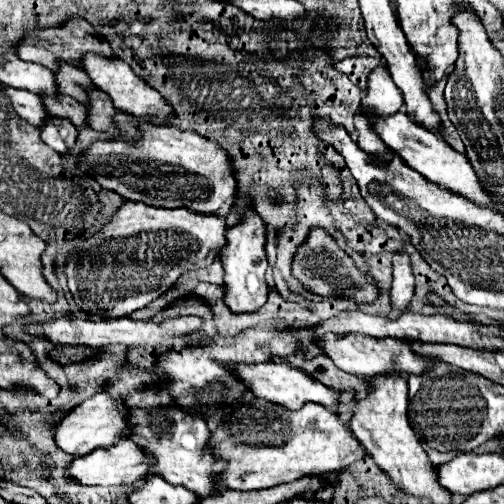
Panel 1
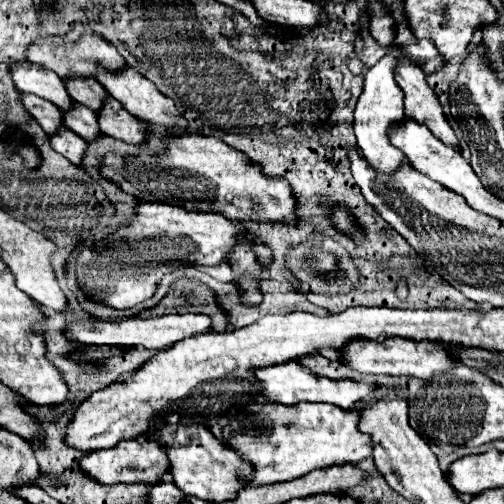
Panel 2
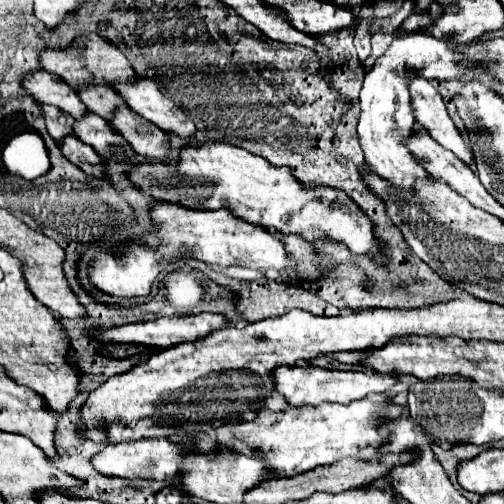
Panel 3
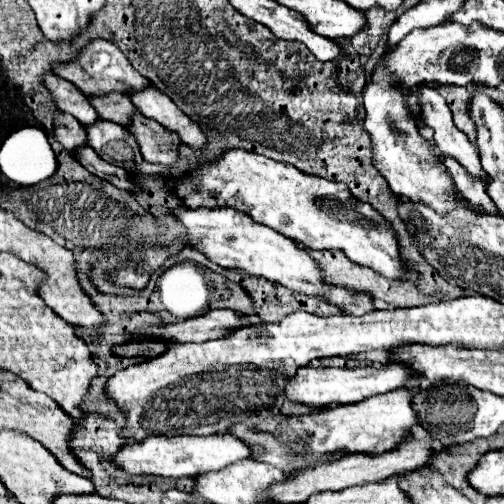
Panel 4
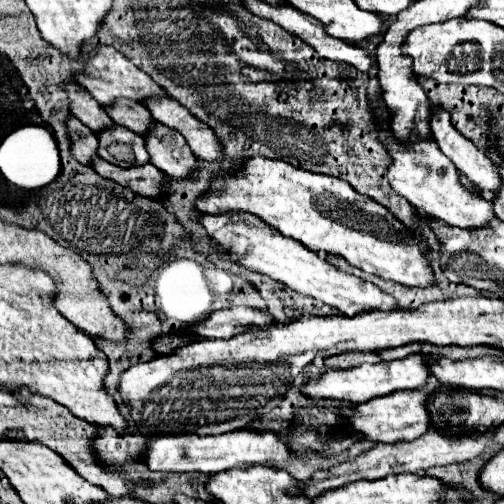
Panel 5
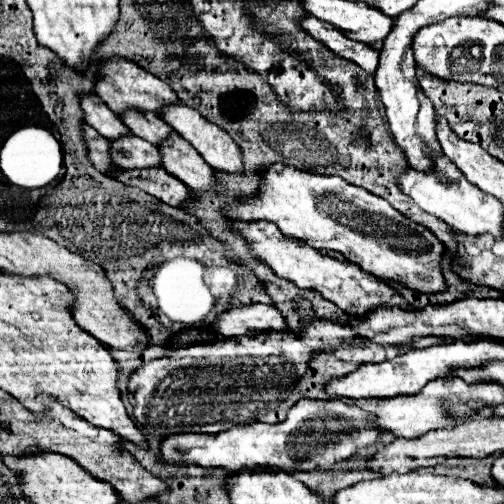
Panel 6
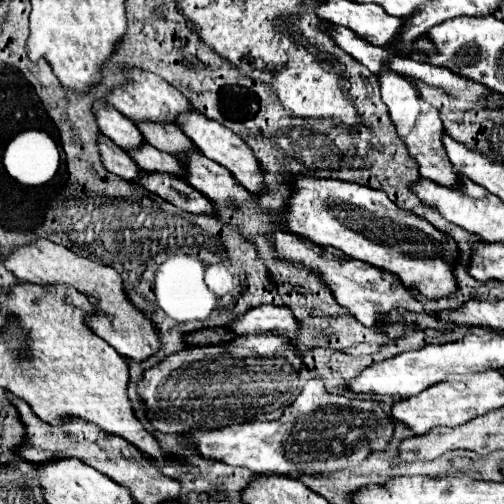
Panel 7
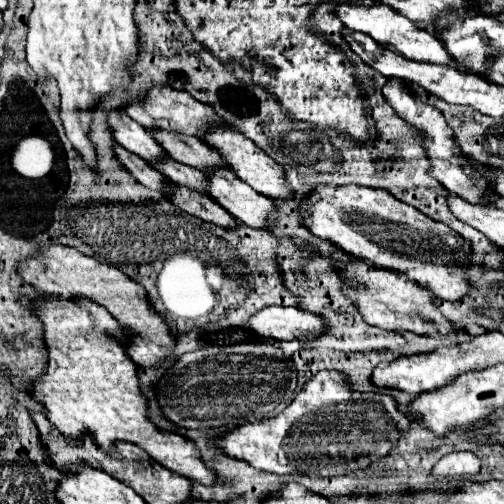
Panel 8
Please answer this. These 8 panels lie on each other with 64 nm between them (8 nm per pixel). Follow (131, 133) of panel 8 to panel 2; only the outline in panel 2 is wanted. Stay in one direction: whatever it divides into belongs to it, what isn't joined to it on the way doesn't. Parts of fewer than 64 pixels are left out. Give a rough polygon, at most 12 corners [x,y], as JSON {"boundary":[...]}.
{"boundary":[[32,62],[14,64],[20,92],[74,108],[66,82]]}

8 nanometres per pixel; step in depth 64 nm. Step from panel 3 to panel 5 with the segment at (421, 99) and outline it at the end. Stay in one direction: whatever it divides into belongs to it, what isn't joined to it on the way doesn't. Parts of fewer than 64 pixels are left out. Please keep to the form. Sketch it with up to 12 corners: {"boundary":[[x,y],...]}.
{"boundary":[[442,108],[432,110],[438,148],[482,192],[496,194],[500,172],[450,124]]}

